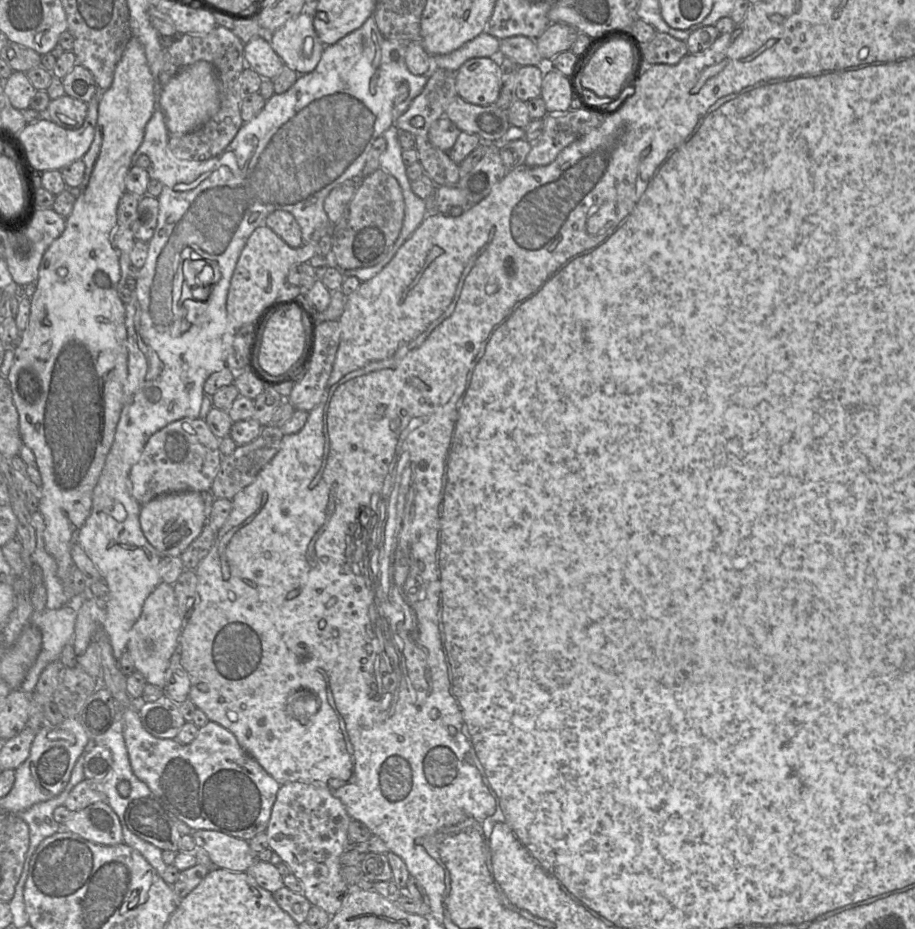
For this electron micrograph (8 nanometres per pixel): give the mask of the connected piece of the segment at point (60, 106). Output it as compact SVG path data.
M65 94L51 100L44 114L45 117L59 126L75 130L84 124L87 103Z

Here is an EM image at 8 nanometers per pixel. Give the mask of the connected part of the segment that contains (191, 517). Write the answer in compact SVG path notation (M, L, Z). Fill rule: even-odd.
M197 491L168 493L159 495L141 506L139 521L142 532L162 556L180 556L200 535L207 521L205 494L211 493Z

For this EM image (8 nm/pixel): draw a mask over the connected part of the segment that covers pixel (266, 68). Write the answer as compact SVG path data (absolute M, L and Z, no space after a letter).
M262 33L251 39L244 46L244 59L246 67L251 68L263 78L274 79L277 77L284 63L278 54L273 50L269 42L269 35Z

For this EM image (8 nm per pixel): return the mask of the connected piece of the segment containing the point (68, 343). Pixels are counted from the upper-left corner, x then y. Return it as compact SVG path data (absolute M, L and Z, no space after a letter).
M132 36L115 67L111 86L101 93L94 139L82 158L85 173L79 187L80 194L71 214L66 218L65 230L51 243L41 259L37 288L31 297L28 325L21 333L21 343L15 349L7 377L19 414L22 442L34 453L42 479L38 510L45 521L45 549L56 561L57 575L68 603L79 600L71 592L74 568L71 549L77 543L79 531L91 513L93 490L114 441L128 376L125 304L117 291L121 269L110 235L118 225L117 209L126 192L125 177L132 166L132 157L143 141L154 105L155 79L143 45Z

